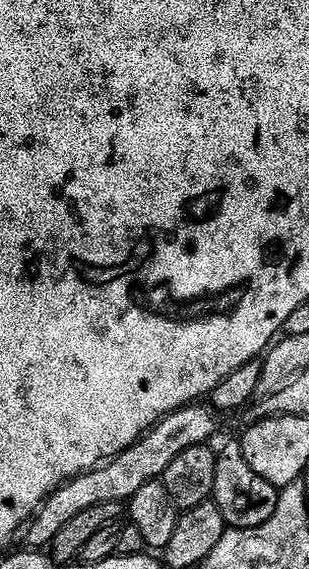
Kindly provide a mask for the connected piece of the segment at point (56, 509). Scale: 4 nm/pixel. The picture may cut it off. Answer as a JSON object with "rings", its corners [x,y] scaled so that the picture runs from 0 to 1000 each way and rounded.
{"rings":[[[628,708],[595,719],[544,726],[521,742],[479,761],[456,766],[411,793],[362,805],[311,824],[259,831],[227,845],[194,852],[178,865],[136,884],[113,907],[78,924],[74,944],[97,967],[133,968],[168,960],[178,940],[243,912],[243,905],[282,898],[282,891],[320,891],[333,884],[375,880],[411,884],[476,849],[531,840],[540,821],[553,821],[553,807],[566,800],[592,800],[605,786],[631,786],[686,777],[702,761],[706,728],[673,710]]]}

